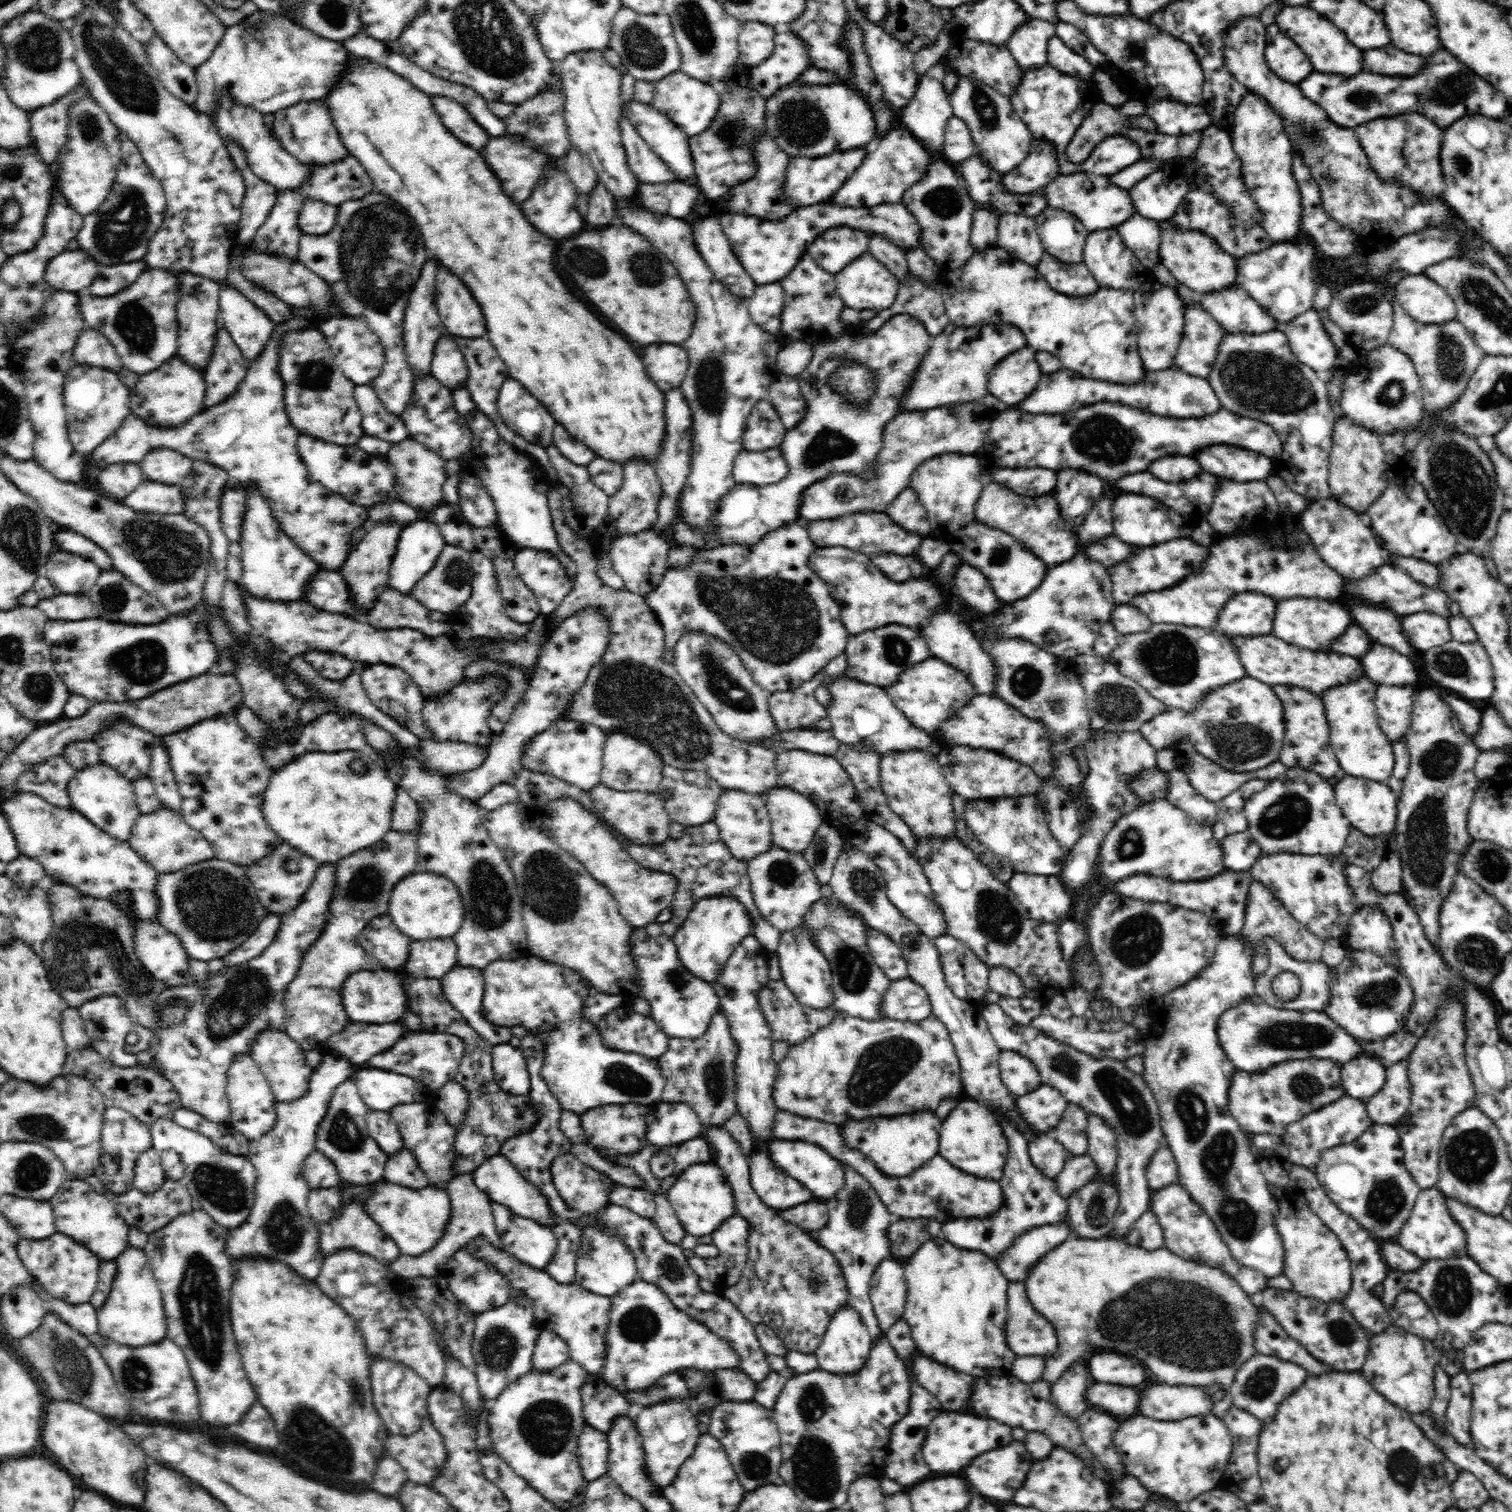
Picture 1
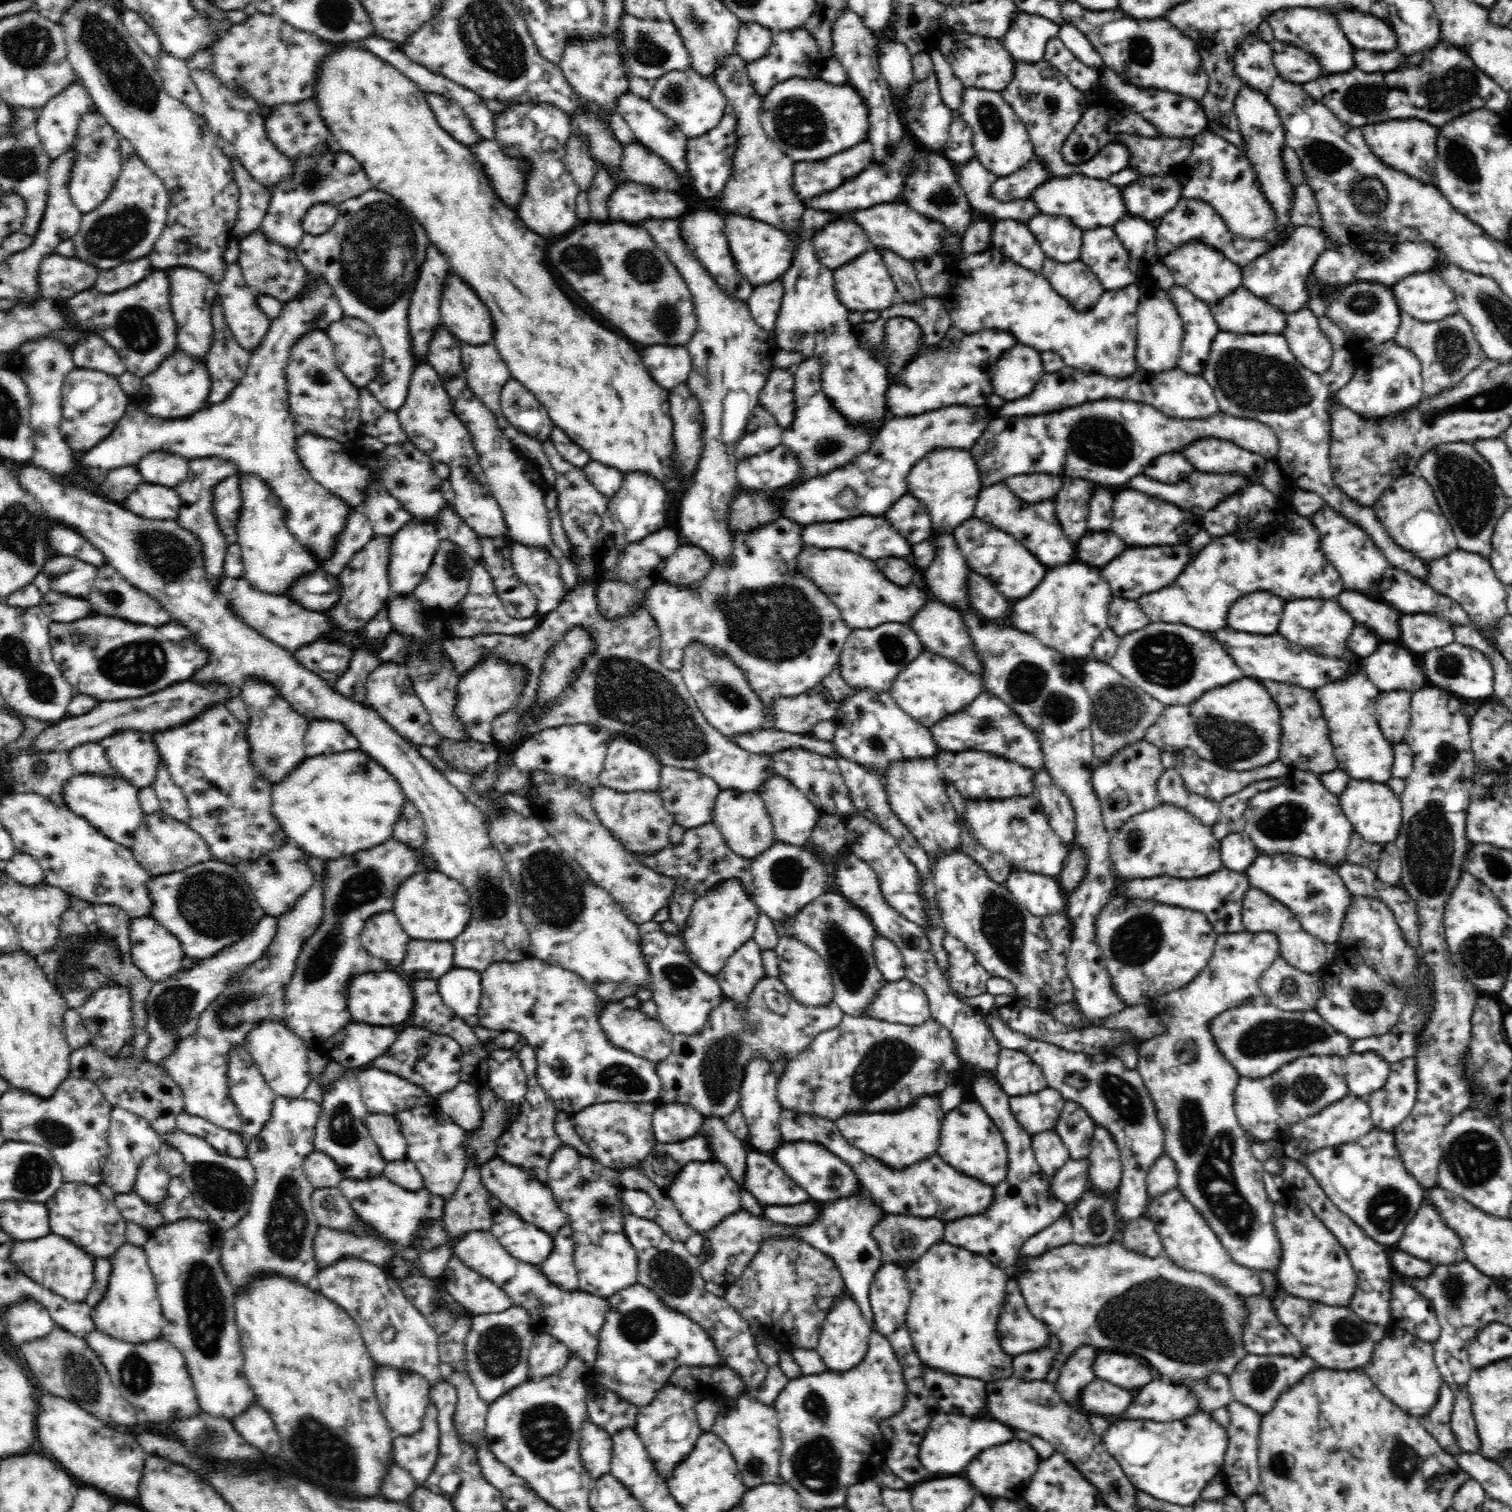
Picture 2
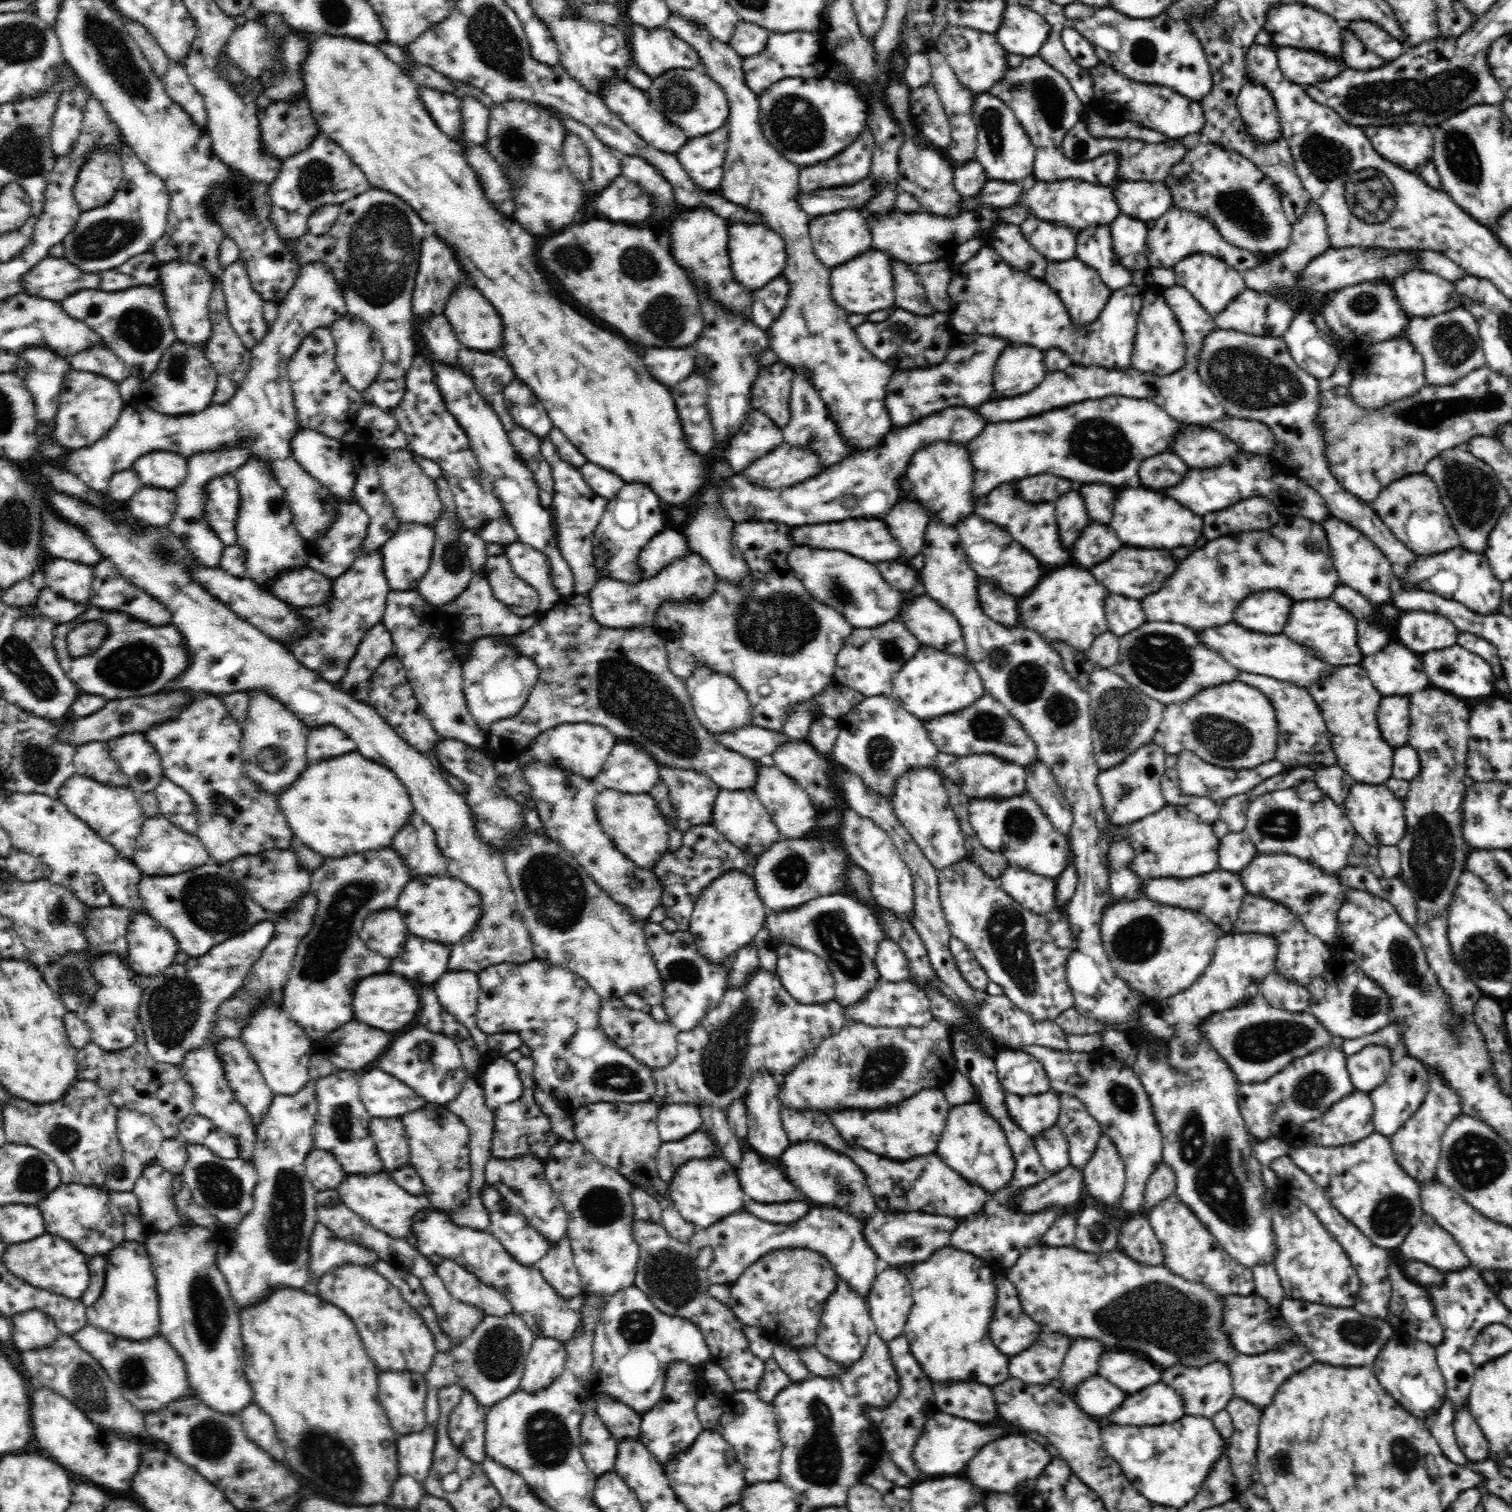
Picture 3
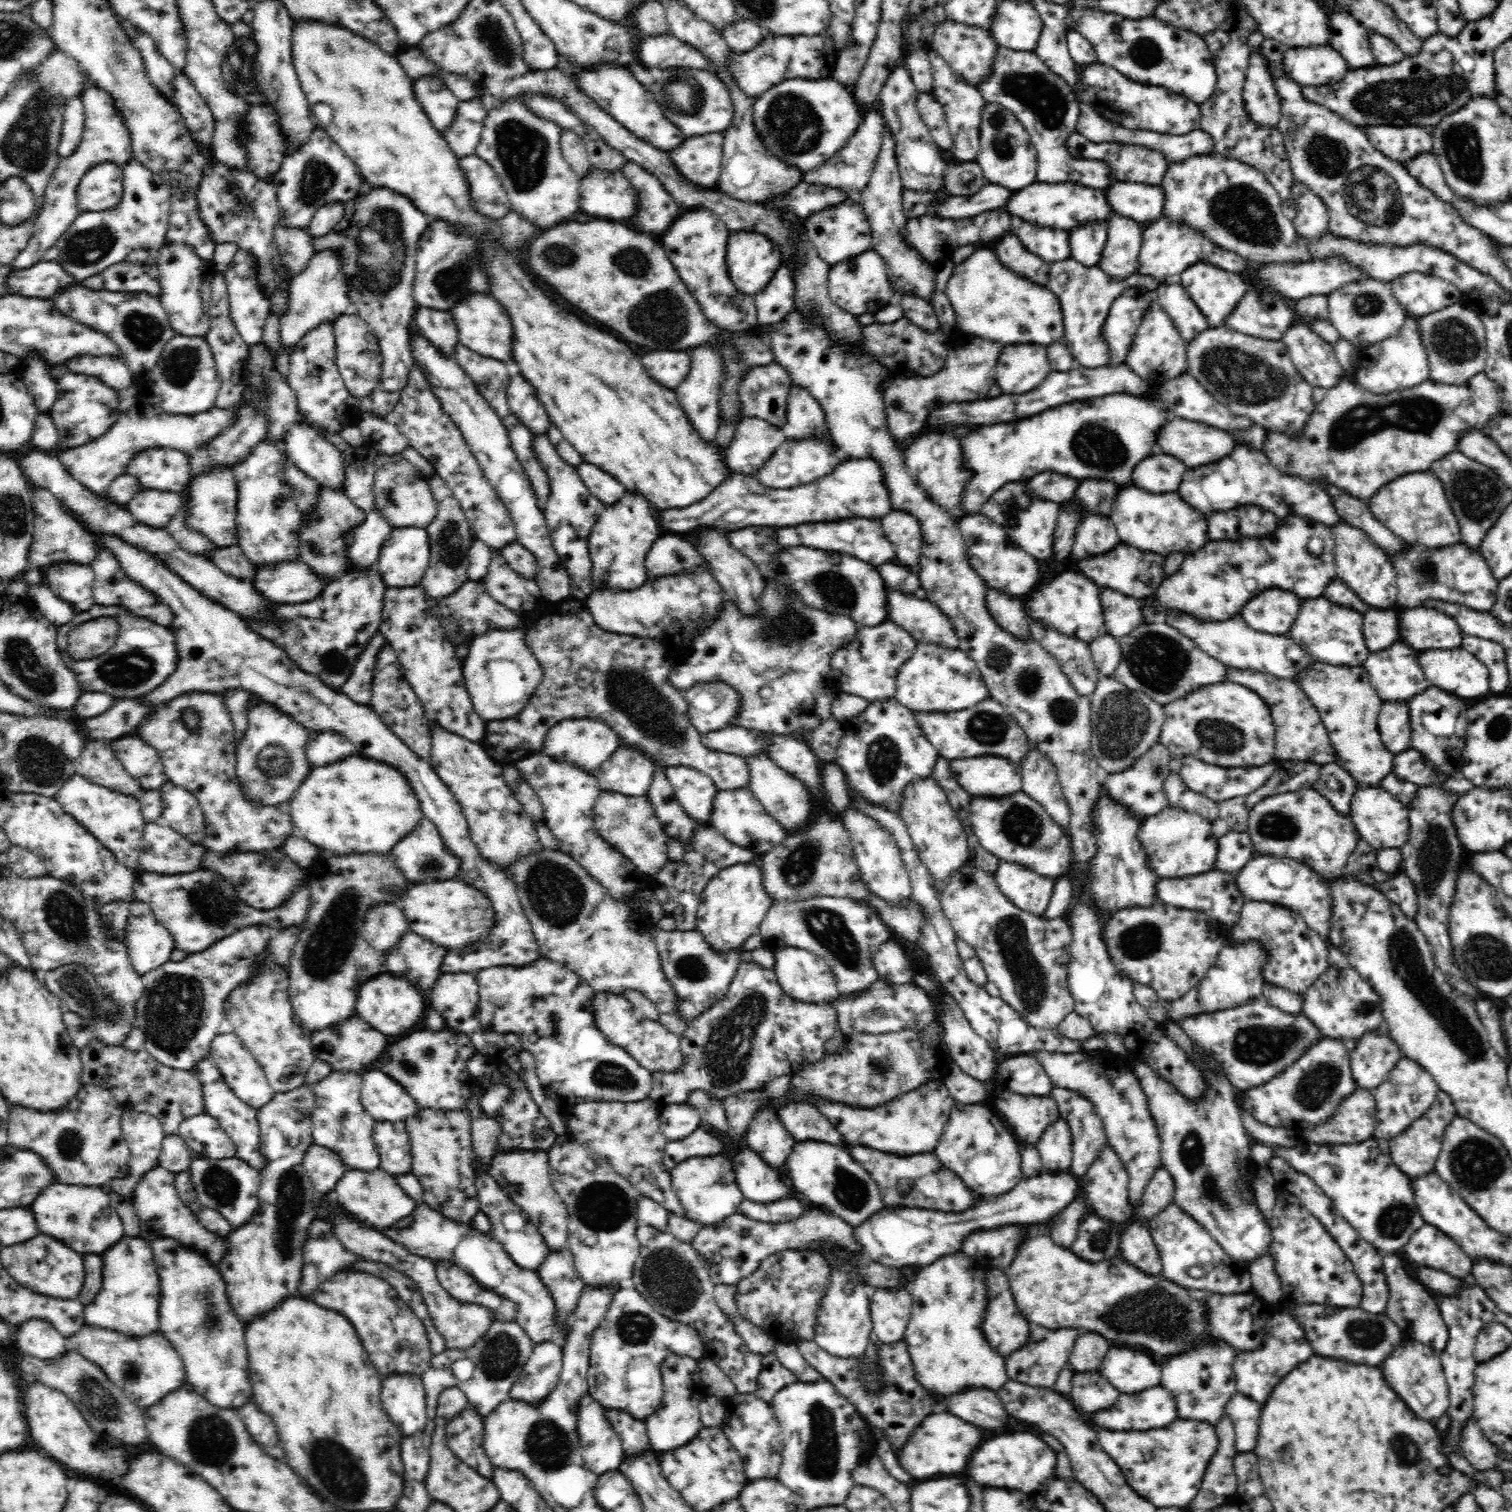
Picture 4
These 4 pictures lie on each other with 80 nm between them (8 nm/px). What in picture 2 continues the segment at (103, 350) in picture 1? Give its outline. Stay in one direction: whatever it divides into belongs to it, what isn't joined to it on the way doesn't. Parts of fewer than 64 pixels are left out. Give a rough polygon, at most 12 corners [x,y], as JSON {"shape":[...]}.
{"shape":[[88,334],[71,350],[76,369],[120,376],[127,371],[116,350]]}

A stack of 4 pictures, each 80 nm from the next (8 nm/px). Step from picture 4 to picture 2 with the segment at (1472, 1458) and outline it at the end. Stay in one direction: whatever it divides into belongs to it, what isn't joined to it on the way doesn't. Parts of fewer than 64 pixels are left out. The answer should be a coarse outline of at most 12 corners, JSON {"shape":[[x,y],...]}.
{"shape":[[1467,1386],[1455,1393],[1450,1422],[1458,1447],[1482,1448]]}

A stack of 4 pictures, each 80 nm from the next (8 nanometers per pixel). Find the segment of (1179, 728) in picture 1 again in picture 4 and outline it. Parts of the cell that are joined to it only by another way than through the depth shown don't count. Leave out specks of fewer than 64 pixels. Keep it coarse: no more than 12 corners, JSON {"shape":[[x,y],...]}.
{"shape":[[1232,681],[1163,705],[1178,764],[1276,761],[1268,704]]}

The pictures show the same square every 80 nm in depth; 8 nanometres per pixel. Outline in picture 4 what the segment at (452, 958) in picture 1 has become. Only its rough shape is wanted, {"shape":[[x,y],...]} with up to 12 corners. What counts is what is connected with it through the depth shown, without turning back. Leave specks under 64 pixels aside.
{"shape":[[406,932],[388,972],[418,988],[438,980],[447,950]]}

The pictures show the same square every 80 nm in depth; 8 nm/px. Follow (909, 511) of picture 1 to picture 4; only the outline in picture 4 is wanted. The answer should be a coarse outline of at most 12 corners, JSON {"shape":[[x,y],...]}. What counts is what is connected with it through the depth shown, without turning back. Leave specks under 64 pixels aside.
{"shape":[[893,510],[880,522],[898,564],[918,565],[919,521]]}

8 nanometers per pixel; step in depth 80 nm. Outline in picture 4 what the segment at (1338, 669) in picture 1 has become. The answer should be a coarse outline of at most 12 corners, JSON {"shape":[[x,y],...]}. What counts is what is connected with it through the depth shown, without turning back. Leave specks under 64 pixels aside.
{"shape":[[1240,613],[1161,621],[1226,666],[1292,678],[1313,660],[1292,639]]}

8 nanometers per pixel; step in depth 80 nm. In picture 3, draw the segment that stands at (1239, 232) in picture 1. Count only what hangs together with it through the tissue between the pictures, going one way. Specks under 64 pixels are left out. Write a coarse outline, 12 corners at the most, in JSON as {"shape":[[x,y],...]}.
{"shape":[[1172,209],[1149,223],[1147,268],[1207,254],[1245,272],[1258,255],[1208,219]]}

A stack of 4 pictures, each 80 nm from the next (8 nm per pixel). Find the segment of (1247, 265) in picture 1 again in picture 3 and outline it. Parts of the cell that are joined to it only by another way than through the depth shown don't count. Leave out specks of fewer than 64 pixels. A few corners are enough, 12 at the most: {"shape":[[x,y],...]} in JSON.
{"shape":[[1308,200],[1292,244],[1243,272],[1248,289],[1290,294],[1310,259],[1331,249],[1320,205]]}

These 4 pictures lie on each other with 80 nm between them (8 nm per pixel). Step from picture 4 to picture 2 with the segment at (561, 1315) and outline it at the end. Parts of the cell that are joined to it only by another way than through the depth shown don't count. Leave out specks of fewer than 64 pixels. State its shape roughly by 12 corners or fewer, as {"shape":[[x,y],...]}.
{"shape":[[570,1225],[553,1238],[539,1269],[564,1291],[579,1288]]}

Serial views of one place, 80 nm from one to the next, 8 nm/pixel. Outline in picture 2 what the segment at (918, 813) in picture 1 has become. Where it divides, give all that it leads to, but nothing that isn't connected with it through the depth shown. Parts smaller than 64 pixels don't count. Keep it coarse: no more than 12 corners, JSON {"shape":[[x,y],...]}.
{"shape":[[935,758],[887,768],[892,812],[931,859],[961,826]]}

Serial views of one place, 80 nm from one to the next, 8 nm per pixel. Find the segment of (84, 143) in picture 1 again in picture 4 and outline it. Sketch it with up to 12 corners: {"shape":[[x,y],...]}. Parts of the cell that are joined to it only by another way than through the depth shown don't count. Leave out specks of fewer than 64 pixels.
{"shape":[[98,163],[77,188],[80,212],[115,209],[123,168]]}

